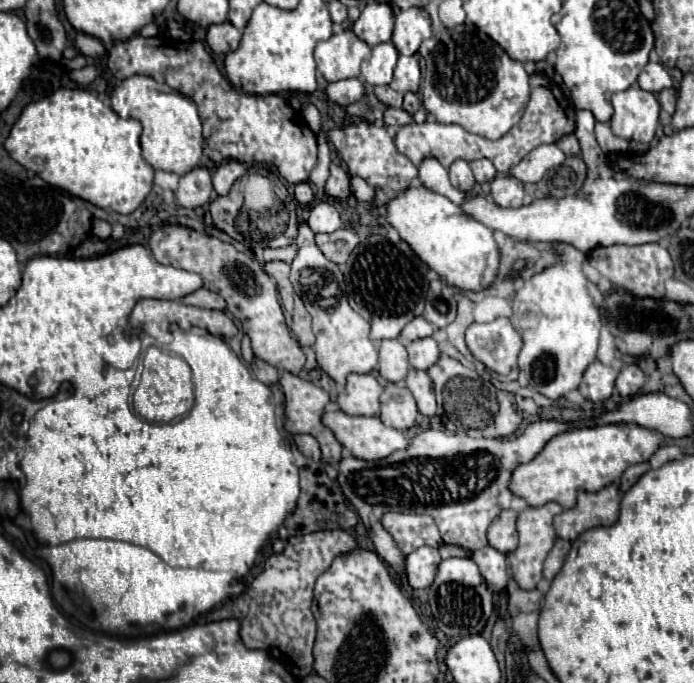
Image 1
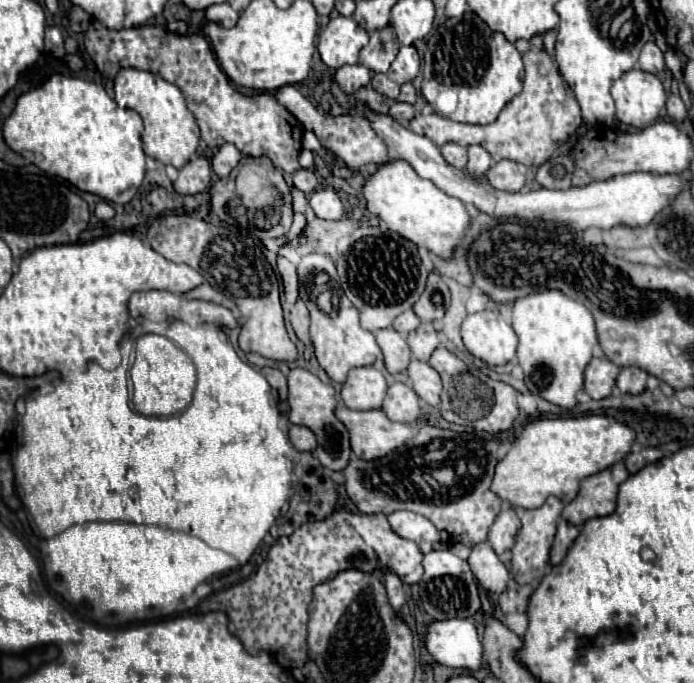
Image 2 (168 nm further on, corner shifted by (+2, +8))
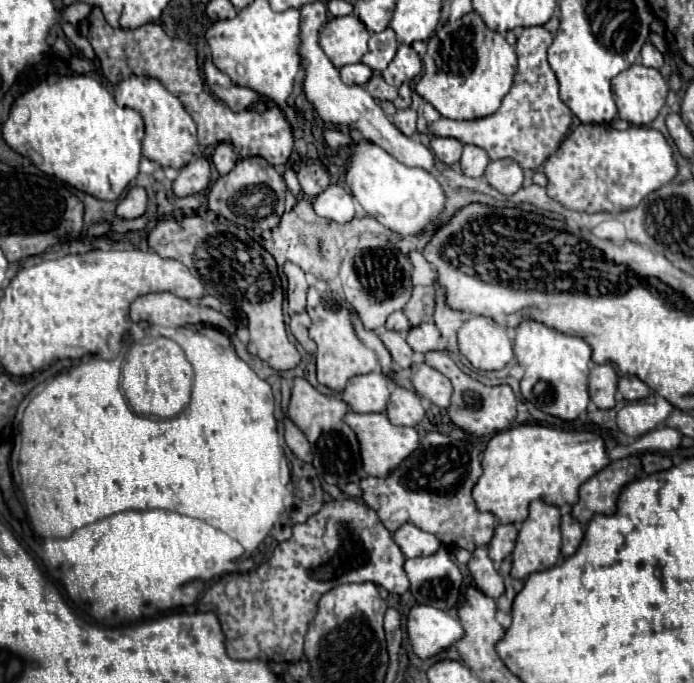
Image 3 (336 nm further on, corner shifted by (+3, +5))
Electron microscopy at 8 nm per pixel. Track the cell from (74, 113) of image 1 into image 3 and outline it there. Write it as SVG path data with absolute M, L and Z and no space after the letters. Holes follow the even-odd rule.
M49 75L33 90L19 96L3 124L3 140L21 156L29 156L33 164L69 186L83 190L99 200L119 200L125 188L139 174L143 120L131 108L119 108L104 85L91 75Z

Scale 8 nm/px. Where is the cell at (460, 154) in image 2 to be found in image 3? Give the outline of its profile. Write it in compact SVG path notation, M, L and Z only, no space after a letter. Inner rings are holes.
M433 136L431 138L431 148L435 152L435 156L447 164L447 166L453 166L461 160L461 152L463 152L463 144L459 140L453 140L453 138L437 138Z

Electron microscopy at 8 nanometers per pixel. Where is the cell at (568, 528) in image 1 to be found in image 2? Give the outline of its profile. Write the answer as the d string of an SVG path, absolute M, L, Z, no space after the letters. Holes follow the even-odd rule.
M618 461L610 469L604 469L602 473L594 473L594 477L586 477L580 483L578 497L564 507L562 517L568 523L580 527L584 521L588 521L592 517L614 513L618 485L628 475L630 473L628 473L624 461Z

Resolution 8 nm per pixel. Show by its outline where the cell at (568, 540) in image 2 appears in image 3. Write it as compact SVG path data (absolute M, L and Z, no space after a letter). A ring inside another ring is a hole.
M563 514L563 518L561 518L561 536L563 536L561 554L563 554L563 558L569 558L569 556L575 554L577 546L581 544L583 526L577 520L573 520L571 514Z

